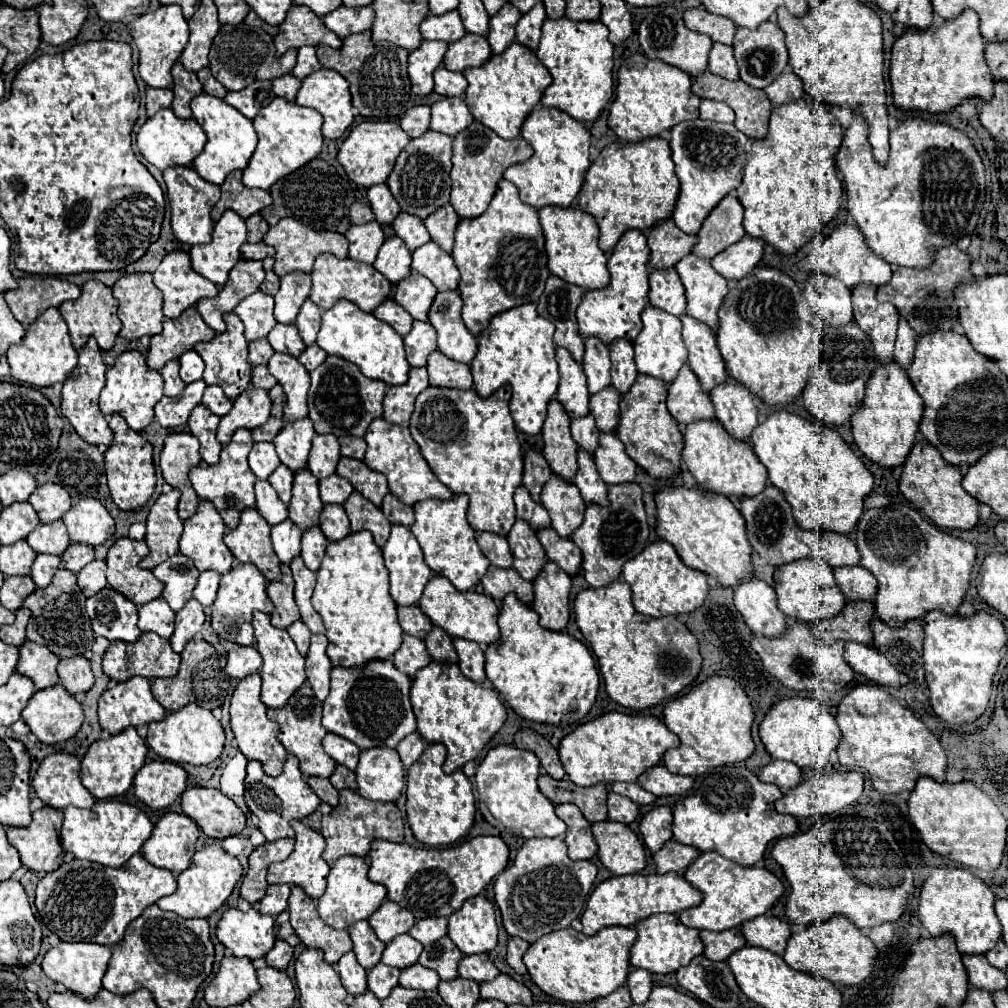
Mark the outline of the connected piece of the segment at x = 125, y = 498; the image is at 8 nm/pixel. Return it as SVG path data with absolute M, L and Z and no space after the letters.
M112 414L108 418L108 424L114 432L112 448L108 448L104 454L110 496L118 504L120 510L140 510L152 498L154 484L156 484L156 472L154 472L154 462L152 462L152 444L148 440L144 440L140 432L134 432L126 424L126 420L120 418L120 414Z

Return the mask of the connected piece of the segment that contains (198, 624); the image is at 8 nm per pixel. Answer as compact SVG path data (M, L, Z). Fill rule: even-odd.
M194 598L188 600L186 606L176 614L176 630L174 630L172 638L170 638L172 650L180 654L184 650L186 642L192 640L200 632L204 620L206 620L204 608Z

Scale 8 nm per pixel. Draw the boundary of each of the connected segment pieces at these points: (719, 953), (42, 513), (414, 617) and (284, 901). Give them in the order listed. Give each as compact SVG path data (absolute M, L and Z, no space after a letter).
M736 928L724 930L724 932L708 932L708 930L702 930L700 932L700 938L702 938L704 946L706 946L704 956L710 958L710 960L718 960L718 962L726 960L736 950L748 946L746 938Z
M52 482L38 486L32 492L32 496L28 498L28 502L34 506L42 524L60 520L64 516L64 512L68 512L68 508L72 506L70 494L62 486L52 484Z
M418 606L398 608L398 622L406 634L416 636L420 640L424 640L424 636L428 636L428 632L432 630L428 616Z
M274 884L268 886L266 896L260 900L260 914L270 914L270 916L278 916L280 912L284 912L288 908L288 896L290 896L290 886L288 884Z

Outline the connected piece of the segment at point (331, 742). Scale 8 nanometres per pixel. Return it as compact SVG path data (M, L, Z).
M326 734L326 738L322 740L322 748L332 760L336 760L336 764L346 766L348 770L356 768L360 748L356 748L356 744L352 744L350 740L344 740L342 736Z

